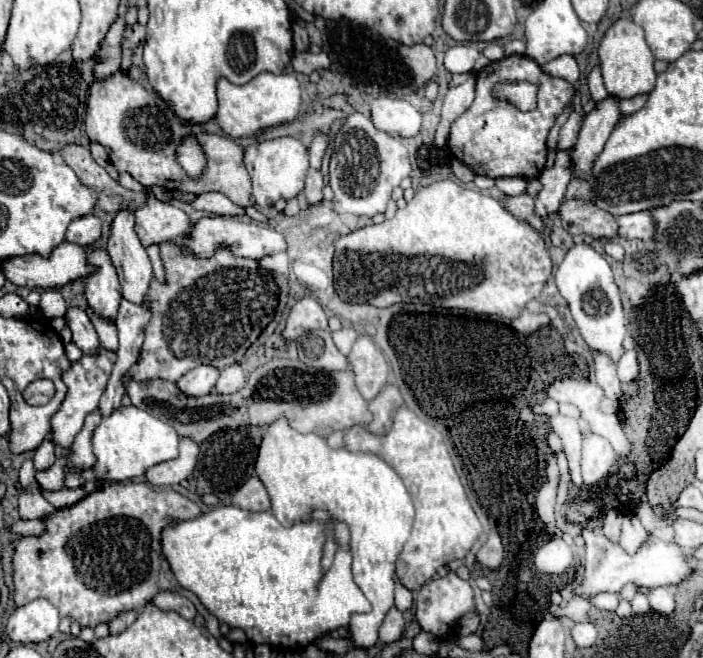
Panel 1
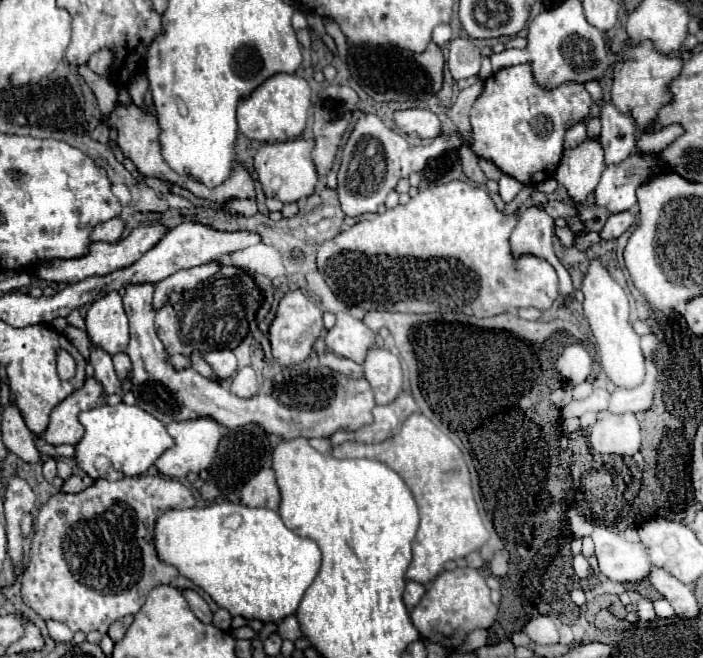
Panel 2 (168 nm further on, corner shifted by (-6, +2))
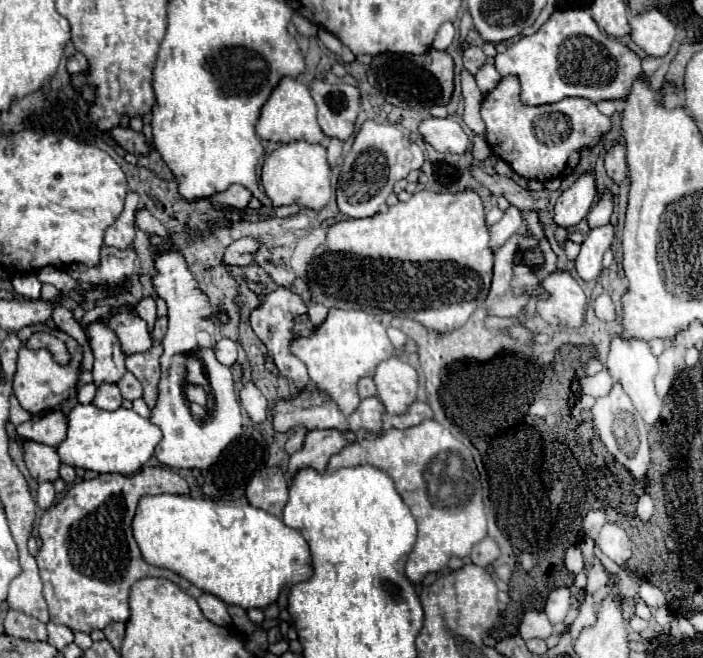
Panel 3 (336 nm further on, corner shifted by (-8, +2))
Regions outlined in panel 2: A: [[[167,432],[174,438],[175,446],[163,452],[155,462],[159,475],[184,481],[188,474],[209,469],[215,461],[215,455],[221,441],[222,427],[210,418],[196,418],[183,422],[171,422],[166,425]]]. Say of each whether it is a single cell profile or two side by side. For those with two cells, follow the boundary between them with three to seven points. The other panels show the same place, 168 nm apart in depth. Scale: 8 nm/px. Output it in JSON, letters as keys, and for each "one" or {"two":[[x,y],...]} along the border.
{"A":"one"}

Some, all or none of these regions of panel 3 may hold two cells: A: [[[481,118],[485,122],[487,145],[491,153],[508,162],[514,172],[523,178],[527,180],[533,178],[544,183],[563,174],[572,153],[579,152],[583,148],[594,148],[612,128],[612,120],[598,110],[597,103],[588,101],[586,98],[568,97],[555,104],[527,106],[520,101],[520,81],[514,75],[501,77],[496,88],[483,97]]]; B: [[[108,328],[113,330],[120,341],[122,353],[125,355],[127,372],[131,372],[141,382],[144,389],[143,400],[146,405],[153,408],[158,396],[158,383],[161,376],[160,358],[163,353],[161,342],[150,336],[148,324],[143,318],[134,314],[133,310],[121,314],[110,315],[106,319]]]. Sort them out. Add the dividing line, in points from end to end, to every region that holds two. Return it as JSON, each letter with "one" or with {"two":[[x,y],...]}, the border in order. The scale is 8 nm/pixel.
{"A":"one","B":{"two":[[153,339],[152,345],[145,351],[131,353],[125,357]]}}

